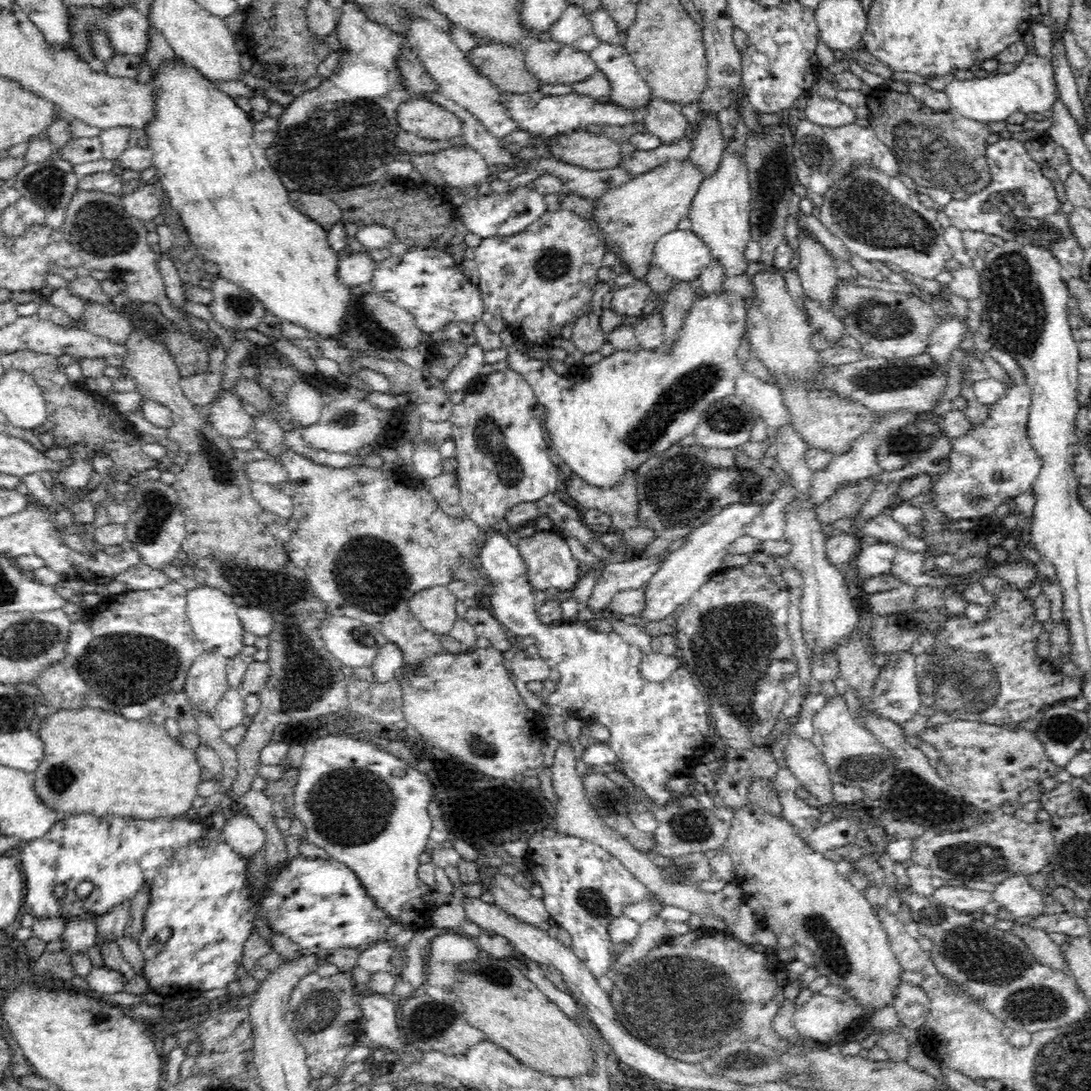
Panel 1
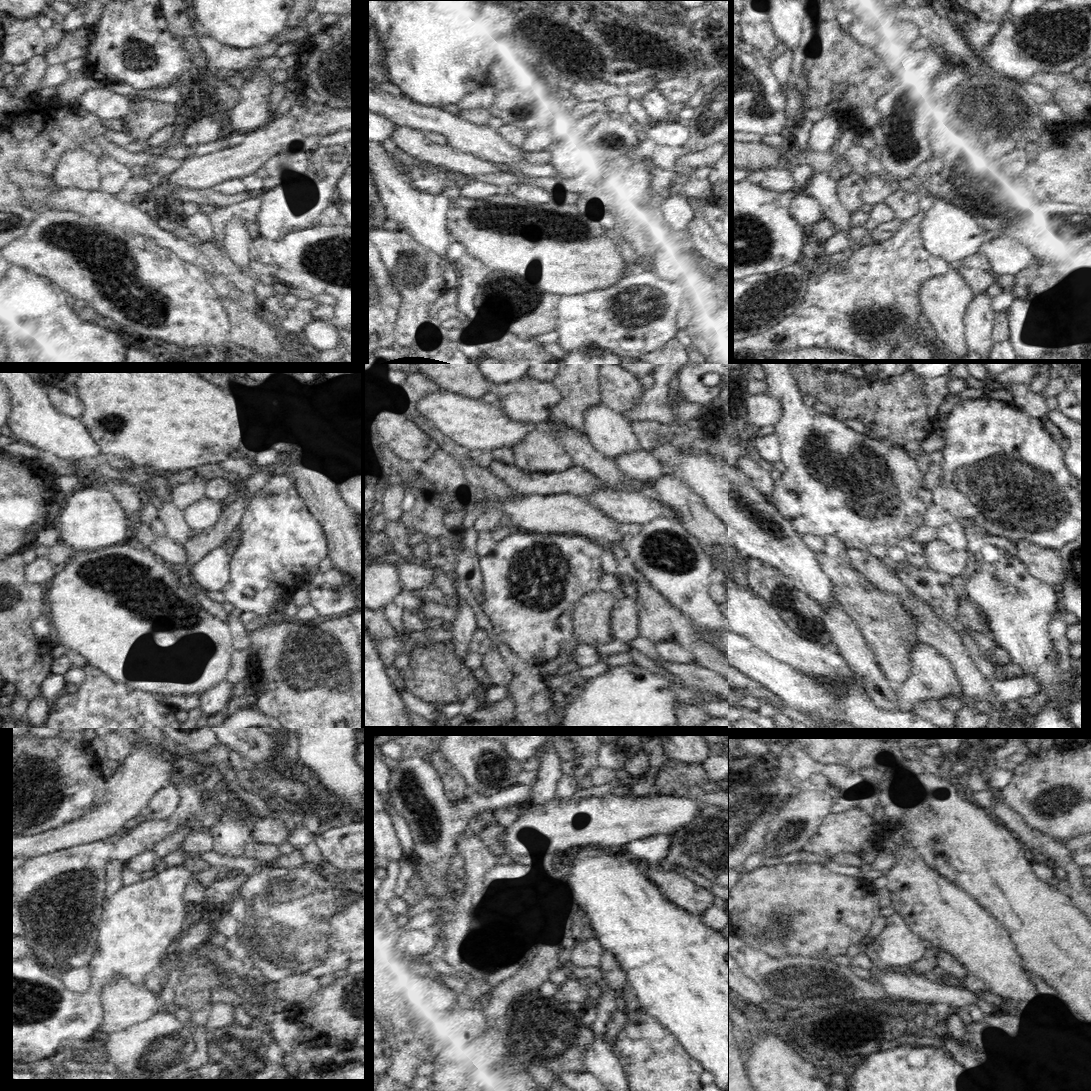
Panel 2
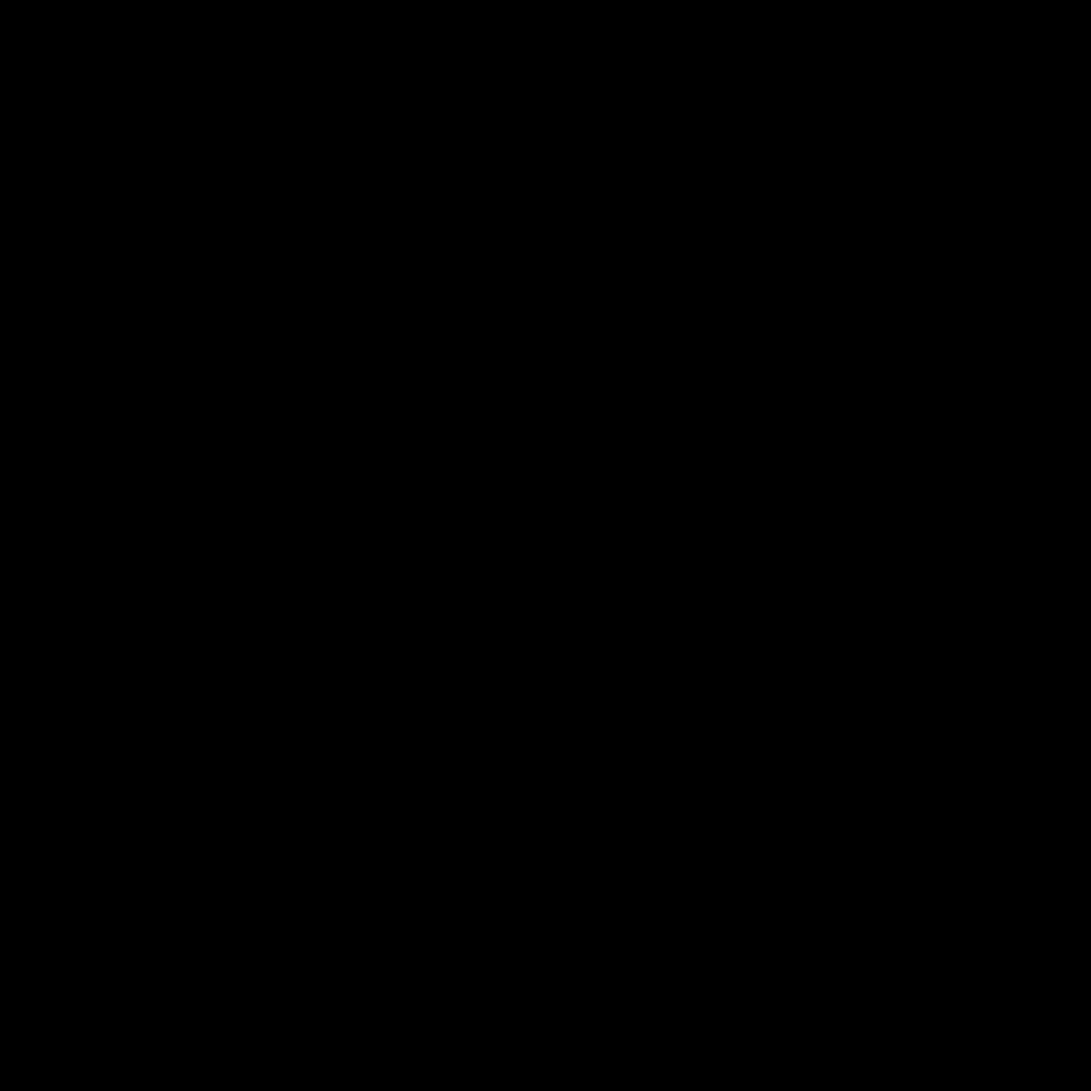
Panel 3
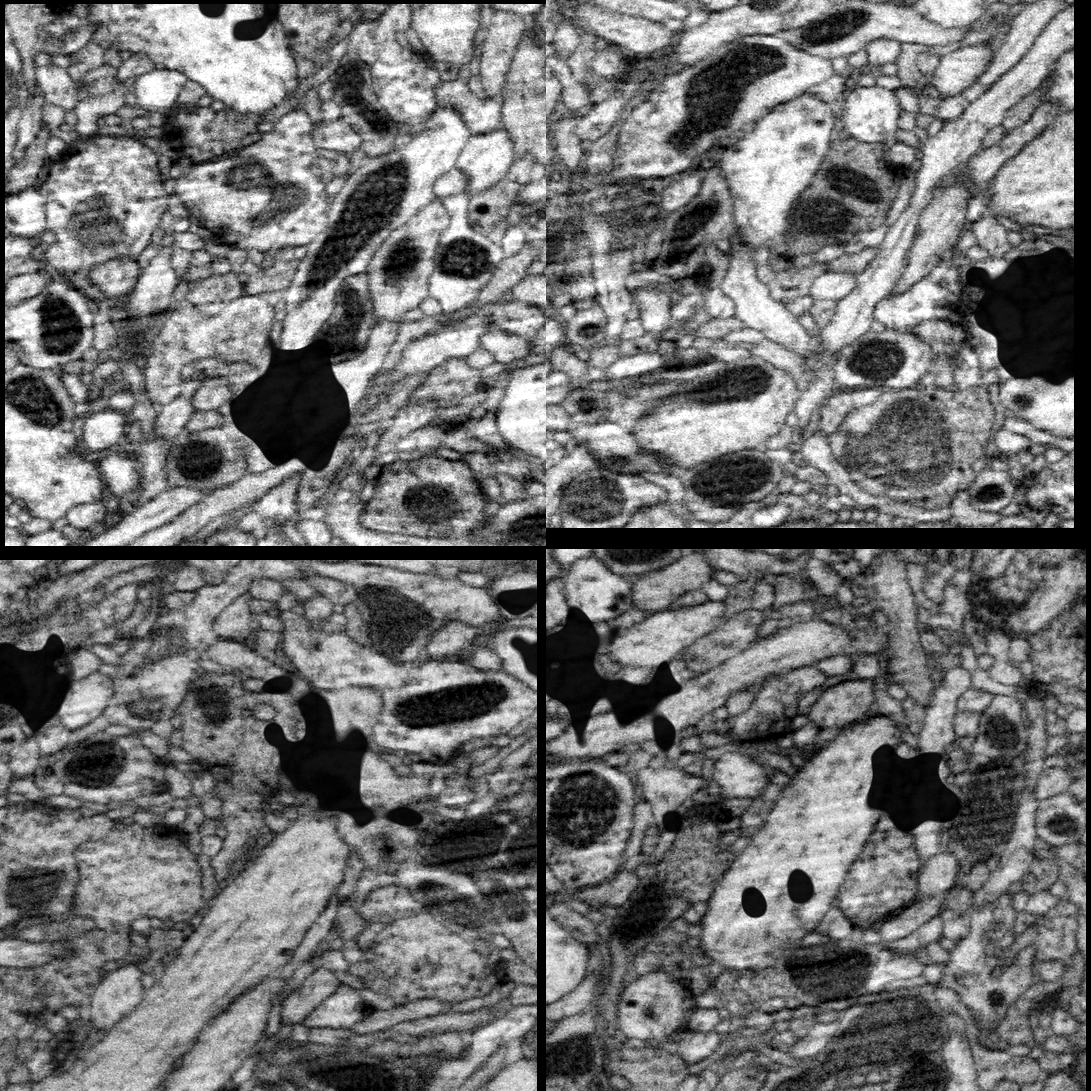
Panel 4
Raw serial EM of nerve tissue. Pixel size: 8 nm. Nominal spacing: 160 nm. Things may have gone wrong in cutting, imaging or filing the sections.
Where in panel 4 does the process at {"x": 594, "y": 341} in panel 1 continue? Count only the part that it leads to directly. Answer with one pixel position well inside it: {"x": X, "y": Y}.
{"x": 537, "y": 291}

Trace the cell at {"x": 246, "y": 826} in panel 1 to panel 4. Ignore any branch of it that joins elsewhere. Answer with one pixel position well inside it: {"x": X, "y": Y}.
{"x": 833, "y": 287}

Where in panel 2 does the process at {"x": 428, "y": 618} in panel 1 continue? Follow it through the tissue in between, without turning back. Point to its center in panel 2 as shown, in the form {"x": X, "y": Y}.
{"x": 78, "y": 168}

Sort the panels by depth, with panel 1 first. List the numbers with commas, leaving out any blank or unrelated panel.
1, 2, 4

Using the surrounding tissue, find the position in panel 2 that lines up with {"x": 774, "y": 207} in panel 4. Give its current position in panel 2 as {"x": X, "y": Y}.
{"x": 429, "y": 45}

